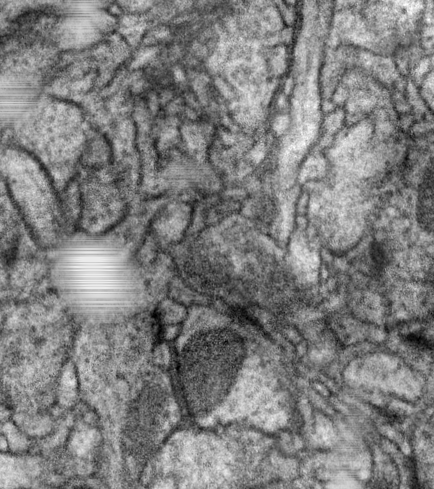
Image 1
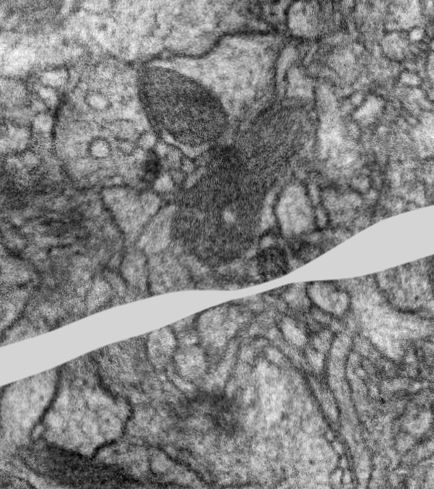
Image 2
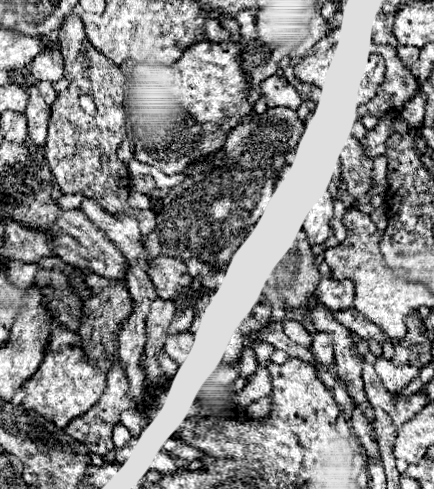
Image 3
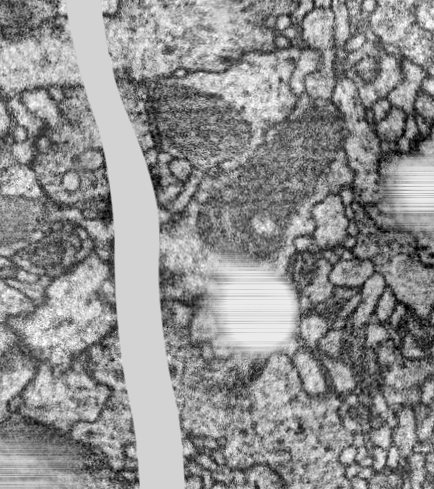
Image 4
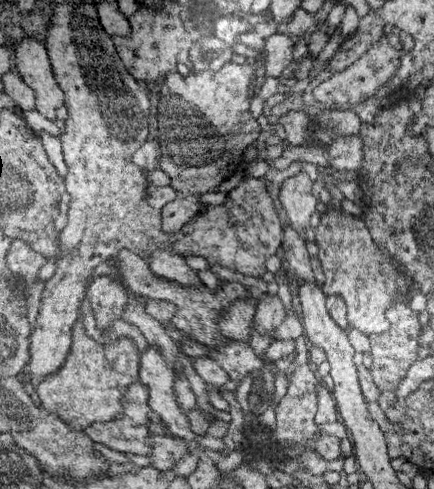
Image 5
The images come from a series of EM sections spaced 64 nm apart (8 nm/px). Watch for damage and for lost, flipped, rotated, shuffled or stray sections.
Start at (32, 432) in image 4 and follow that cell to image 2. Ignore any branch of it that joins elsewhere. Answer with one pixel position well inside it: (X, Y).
(62, 478)

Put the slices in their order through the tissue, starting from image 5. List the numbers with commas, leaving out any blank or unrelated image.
5, 1, 3, 2, 4

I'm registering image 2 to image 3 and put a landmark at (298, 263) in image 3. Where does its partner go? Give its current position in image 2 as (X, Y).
(282, 257)

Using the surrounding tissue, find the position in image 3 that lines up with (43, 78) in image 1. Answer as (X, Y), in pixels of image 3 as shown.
(62, 441)

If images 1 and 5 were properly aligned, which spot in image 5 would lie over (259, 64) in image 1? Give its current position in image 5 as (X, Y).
(311, 409)

